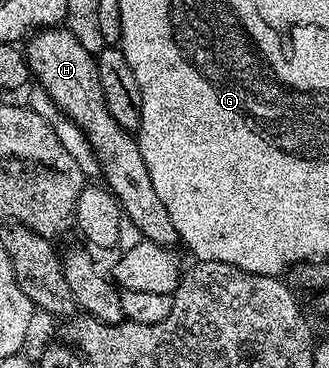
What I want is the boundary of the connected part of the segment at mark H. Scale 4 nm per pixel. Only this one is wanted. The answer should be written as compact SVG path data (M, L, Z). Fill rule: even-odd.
M67 27L41 28L33 32L26 41L28 71L31 79L56 104L59 112L63 112L72 120L91 144L96 160L100 163L100 176L109 192L120 204L123 219L128 220L140 231L143 239L154 242L163 248L172 248L180 244L178 230L174 230L174 222L170 214L166 214L166 206L162 198L154 191L154 182L150 182L150 170L146 170L146 162L142 158L139 141L124 128L118 126L106 108L102 97L101 82L98 81L96 62L93 53L88 52L83 44Z

